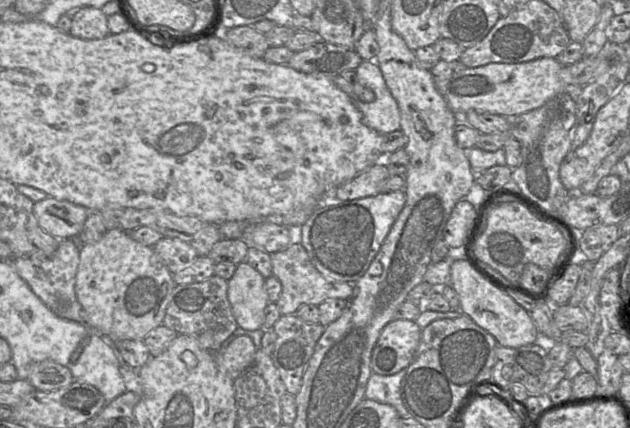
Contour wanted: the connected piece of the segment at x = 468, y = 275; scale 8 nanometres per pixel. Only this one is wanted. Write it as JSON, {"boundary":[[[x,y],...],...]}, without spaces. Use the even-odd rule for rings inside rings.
{"boundary":[[[464,258],[453,261],[450,284],[458,294],[460,311],[490,333],[498,345],[520,347],[536,341],[538,329],[530,312],[517,304],[504,289],[477,272]]]}

